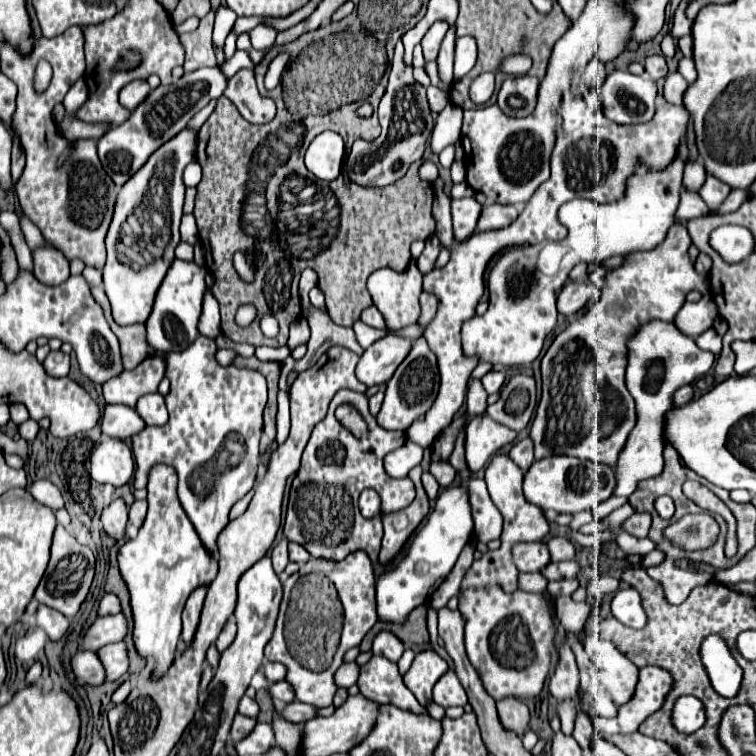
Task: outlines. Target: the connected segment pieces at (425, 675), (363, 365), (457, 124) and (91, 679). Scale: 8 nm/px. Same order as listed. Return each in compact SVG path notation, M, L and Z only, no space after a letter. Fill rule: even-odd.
M426 650L416 654L412 668L404 674L406 686L412 690L412 694L420 700L424 708L432 702L432 688L444 676L446 670L448 662L440 654Z
M388 334L376 340L370 348L364 350L356 366L358 380L366 386L386 384L390 376L396 372L398 364L402 364L402 360L408 356L412 344L412 340L396 334Z
M448 104L436 120L434 132L432 132L432 140L430 140L430 148L434 154L440 154L446 146L460 142L460 128L462 128L462 108L456 104Z
M90 650L78 652L72 658L72 670L82 682L92 684L92 686L100 686L106 680L106 670L102 668L102 662L98 660L98 654L90 652Z

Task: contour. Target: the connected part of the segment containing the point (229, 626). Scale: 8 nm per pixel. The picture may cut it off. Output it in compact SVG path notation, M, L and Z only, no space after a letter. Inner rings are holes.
M230 618L228 622L226 622L226 626L224 626L224 630L222 630L222 634L218 636L218 640L216 640L216 648L218 652L223 652L234 642L236 636L236 620L234 618Z

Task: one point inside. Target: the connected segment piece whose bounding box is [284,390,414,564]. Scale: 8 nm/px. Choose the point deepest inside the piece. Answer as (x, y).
(323, 516)

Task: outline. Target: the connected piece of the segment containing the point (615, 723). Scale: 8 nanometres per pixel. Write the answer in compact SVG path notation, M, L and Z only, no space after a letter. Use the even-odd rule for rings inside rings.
M658 666L640 670L640 680L630 702L620 706L616 718L594 718L594 728L604 734L632 734L638 732L642 720L662 708L664 698L671 690L673 678Z

